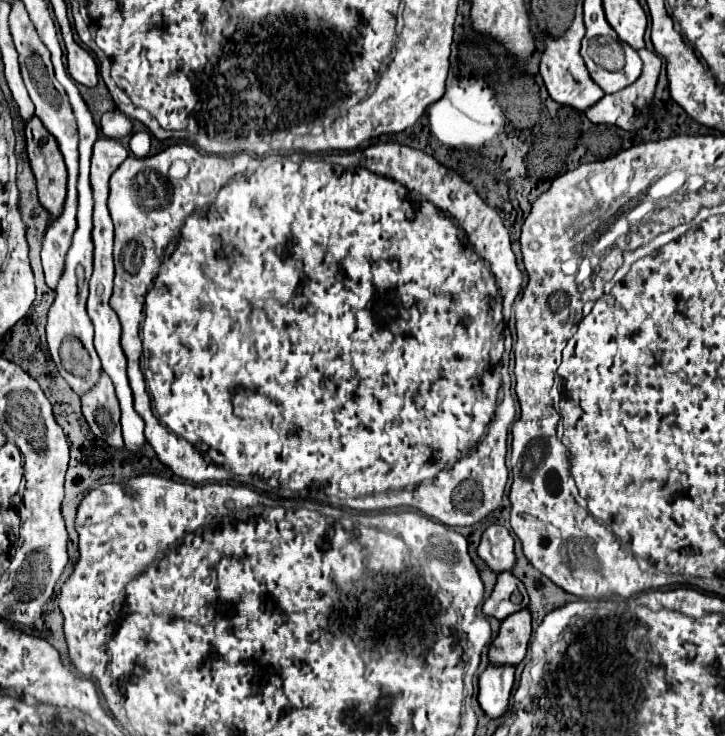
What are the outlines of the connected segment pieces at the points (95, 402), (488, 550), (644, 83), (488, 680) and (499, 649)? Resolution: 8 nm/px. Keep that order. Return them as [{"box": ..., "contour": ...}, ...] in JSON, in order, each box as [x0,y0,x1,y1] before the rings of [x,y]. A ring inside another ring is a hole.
[{"box":[82,372,122,448],"contour":[[[104,372],[92,392],[82,396],[82,412],[96,438],[108,442],[112,448],[122,448],[120,408],[114,386]]]},{"box":[478,524,516,574],"contour":[[[492,524],[482,534],[482,540],[478,546],[478,556],[488,564],[488,568],[494,574],[512,572],[512,568],[516,564],[514,538],[510,536],[510,532],[504,526]]]},{"box":[586,50,662,130],"contour":[[[640,50],[638,54],[644,62],[644,70],[640,78],[616,94],[606,94],[592,108],[588,108],[586,116],[590,122],[610,124],[622,130],[634,130],[632,120],[642,112],[644,106],[650,106],[654,100],[656,82],[662,66],[662,60],[658,54],[650,50]]]},{"box":[478,666,514,720],"contour":[[[512,666],[486,668],[482,672],[478,704],[490,720],[504,716],[504,712],[508,710],[512,684],[514,684],[514,668]]]},{"box":[488,610,532,666],"contour":[[[520,610],[512,616],[508,616],[500,624],[498,636],[488,646],[488,664],[500,666],[500,664],[514,664],[518,666],[528,650],[530,634],[532,634],[532,616],[528,610]]]}]

